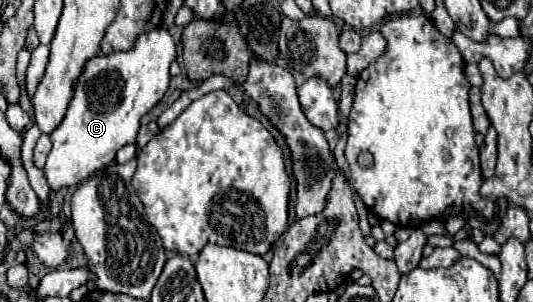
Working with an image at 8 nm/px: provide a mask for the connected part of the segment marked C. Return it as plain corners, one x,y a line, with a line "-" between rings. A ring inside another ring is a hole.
153,28
137,36
131,50
105,56
97,54
85,62
81,76
73,84
73,98
67,114
51,132
53,148
43,168
51,190
87,180
93,172
109,166
119,148
135,144
139,120
159,104
169,90
169,66
175,56
177,50
171,34
165,28

